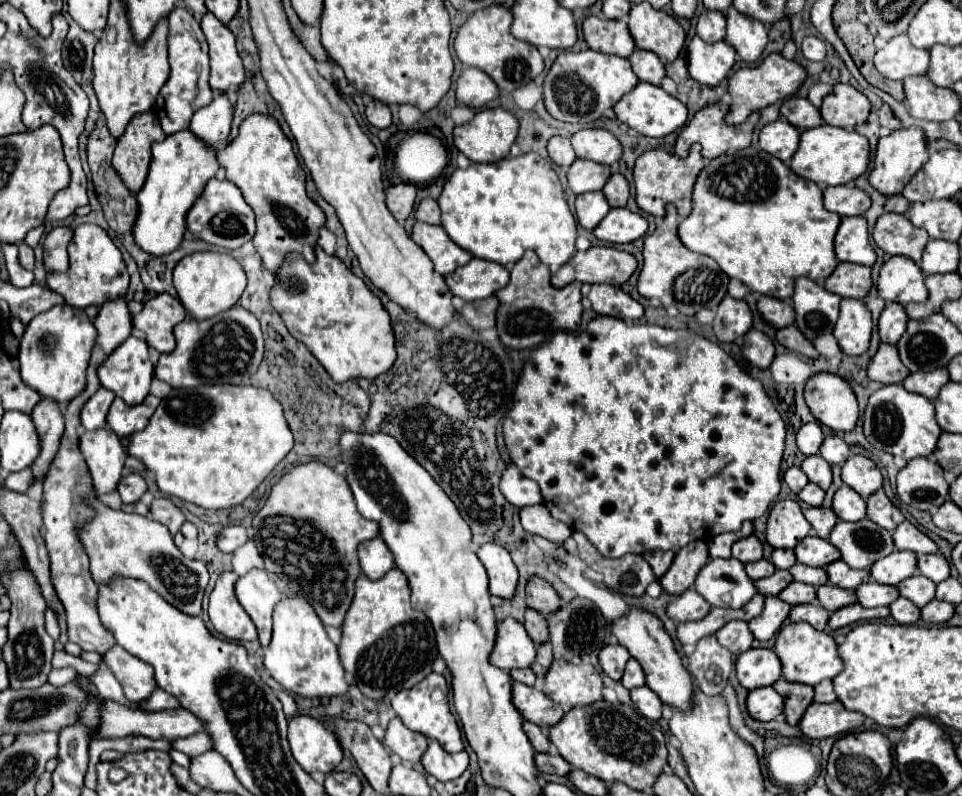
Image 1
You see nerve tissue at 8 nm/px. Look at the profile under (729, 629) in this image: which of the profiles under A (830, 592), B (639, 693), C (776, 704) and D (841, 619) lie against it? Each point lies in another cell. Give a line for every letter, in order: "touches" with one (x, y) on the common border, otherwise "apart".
A: apart
B: apart
C: apart
D: apart

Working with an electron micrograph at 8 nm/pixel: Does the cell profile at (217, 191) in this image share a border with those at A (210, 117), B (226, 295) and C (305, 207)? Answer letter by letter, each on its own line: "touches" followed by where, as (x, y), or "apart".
A: apart
B: touches (220, 249)
C: touches (246, 202)

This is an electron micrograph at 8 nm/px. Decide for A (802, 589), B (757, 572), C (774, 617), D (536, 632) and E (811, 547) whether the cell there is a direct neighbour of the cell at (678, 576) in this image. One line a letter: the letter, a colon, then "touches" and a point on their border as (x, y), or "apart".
A: apart
B: apart
C: apart
D: apart
E: apart

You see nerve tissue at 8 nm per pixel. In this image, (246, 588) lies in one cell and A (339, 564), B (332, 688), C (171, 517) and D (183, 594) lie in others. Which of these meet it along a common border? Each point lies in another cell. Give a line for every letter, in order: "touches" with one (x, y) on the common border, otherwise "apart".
A: touches (271, 575)
B: touches (271, 621)
C: apart
D: apart

